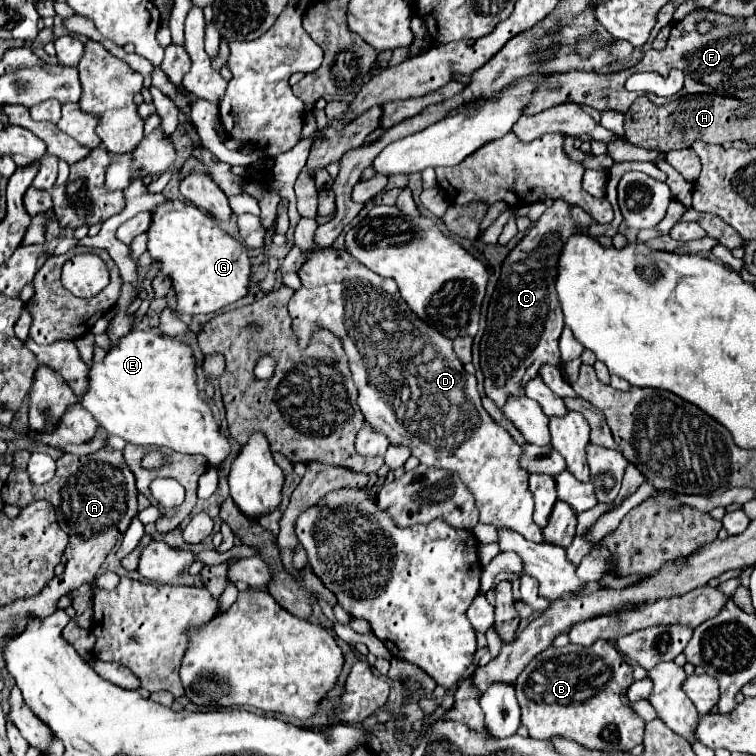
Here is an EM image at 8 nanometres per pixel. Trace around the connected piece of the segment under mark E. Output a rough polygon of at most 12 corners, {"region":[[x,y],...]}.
{"region":[[131,331],[77,399],[127,443],[205,455],[229,441],[189,345]]}

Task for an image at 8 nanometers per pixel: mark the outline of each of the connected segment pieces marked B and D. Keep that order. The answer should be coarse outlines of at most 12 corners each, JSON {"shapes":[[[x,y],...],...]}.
{"shapes":[[[611,641],[549,647],[515,681],[533,739],[631,751],[645,721]],[[317,247],[299,347],[343,343],[365,423],[541,543],[523,447],[395,279]]]}

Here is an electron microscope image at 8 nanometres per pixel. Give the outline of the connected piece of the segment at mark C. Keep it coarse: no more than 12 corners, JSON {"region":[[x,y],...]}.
{"region":[[555,199],[505,257],[481,337],[485,393],[503,407],[541,363],[559,365],[557,255],[573,233],[613,237],[615,219]]}

